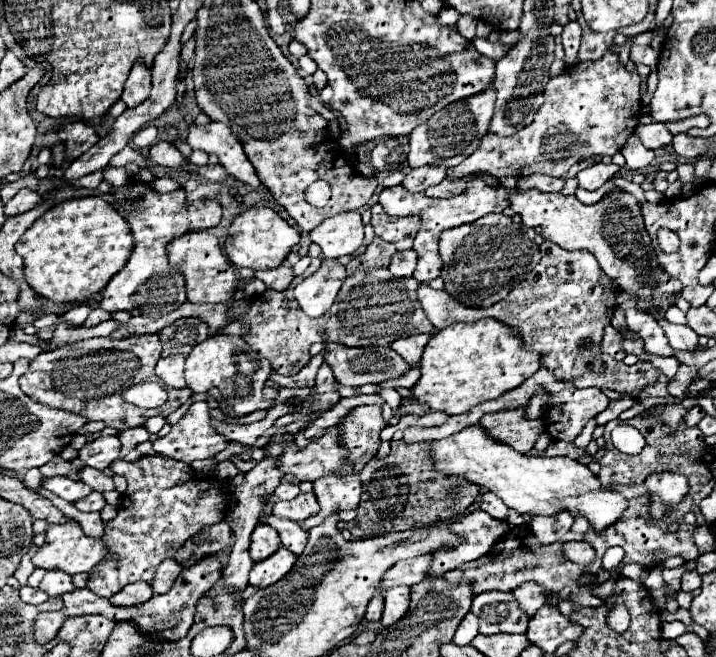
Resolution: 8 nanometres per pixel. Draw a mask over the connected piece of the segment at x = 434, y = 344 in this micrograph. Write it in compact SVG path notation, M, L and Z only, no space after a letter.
M481 319L477 323L457 323L457 325L451 325L443 331L437 331L429 339L429 343L425 347L425 353L423 353L423 359L421 359L421 365L419 365L421 377L411 387L411 397L403 397L399 409L393 415L395 417L403 417L403 415L423 417L423 415L427 415L427 409L443 411L447 415L467 413L471 407L475 407L483 401L497 399L503 393L519 387L539 367L541 367L539 357L535 353L529 353L529 351L521 349L521 341L517 341L517 337L513 337L509 327L505 327L505 325L501 325L493 319Z

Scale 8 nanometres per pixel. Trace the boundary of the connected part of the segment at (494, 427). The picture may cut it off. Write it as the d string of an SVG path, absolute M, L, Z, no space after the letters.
M525 409L515 411L499 411L489 413L481 419L481 427L487 431L487 435L499 443L511 445L519 453L529 453L539 439L539 435L545 431L541 419L525 419Z

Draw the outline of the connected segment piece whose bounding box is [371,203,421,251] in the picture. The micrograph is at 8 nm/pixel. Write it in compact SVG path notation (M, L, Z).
M379 203L371 207L371 213L371 225L377 237L395 243L399 251L413 247L413 239L417 235L417 229L421 227L419 217L389 217Z

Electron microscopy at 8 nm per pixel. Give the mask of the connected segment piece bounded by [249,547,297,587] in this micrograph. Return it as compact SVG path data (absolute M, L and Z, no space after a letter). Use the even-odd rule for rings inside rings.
M281 547L277 553L273 553L273 557L255 563L255 567L249 573L249 585L253 587L269 587L273 583L277 583L279 579L283 579L289 569L295 565L297 557L293 557L293 553L289 553L289 549Z

